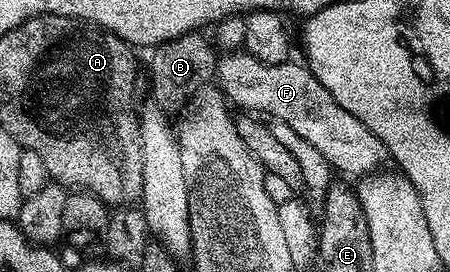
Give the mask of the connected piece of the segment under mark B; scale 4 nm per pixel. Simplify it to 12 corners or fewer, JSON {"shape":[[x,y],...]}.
{"shape":[[200,31],[152,49],[152,99],[184,109],[217,75]]}

